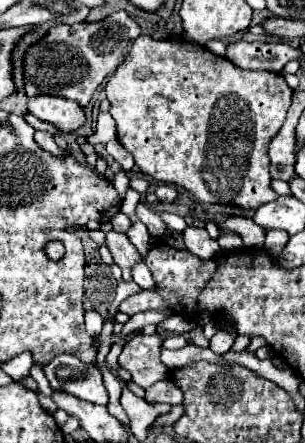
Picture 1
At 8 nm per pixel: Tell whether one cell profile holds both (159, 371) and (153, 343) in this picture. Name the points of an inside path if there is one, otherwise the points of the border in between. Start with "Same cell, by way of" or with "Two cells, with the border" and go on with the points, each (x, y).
Same cell, by way of (153, 358)

